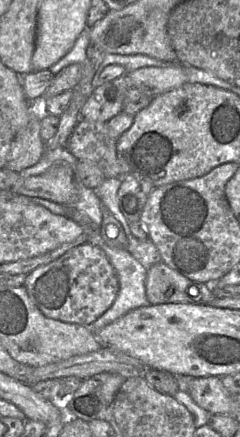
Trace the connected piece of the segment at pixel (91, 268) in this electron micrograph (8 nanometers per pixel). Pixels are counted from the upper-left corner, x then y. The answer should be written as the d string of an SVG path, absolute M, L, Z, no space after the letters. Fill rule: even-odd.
M91 243L74 247L52 262L39 266L23 284L29 297L48 318L89 327L114 303L119 281L104 251Z

